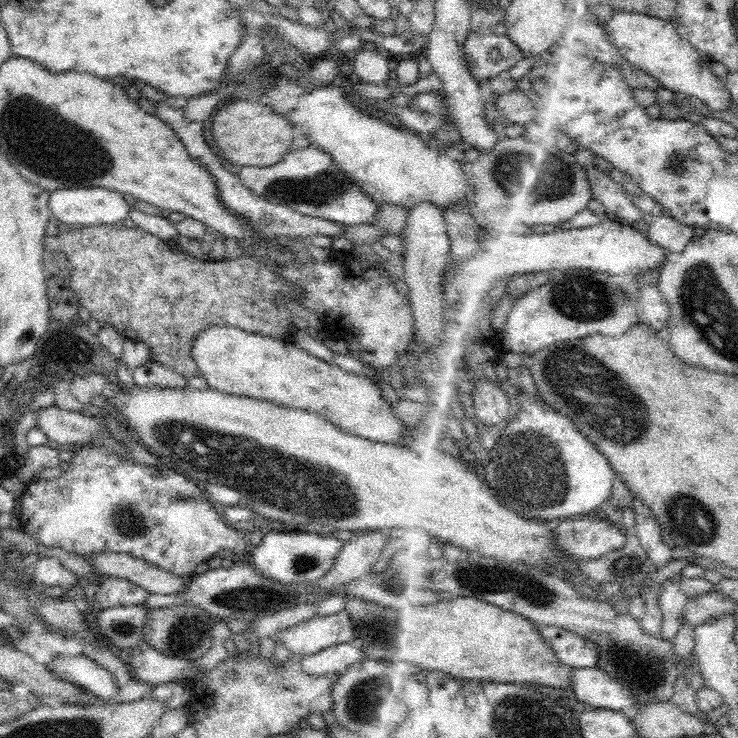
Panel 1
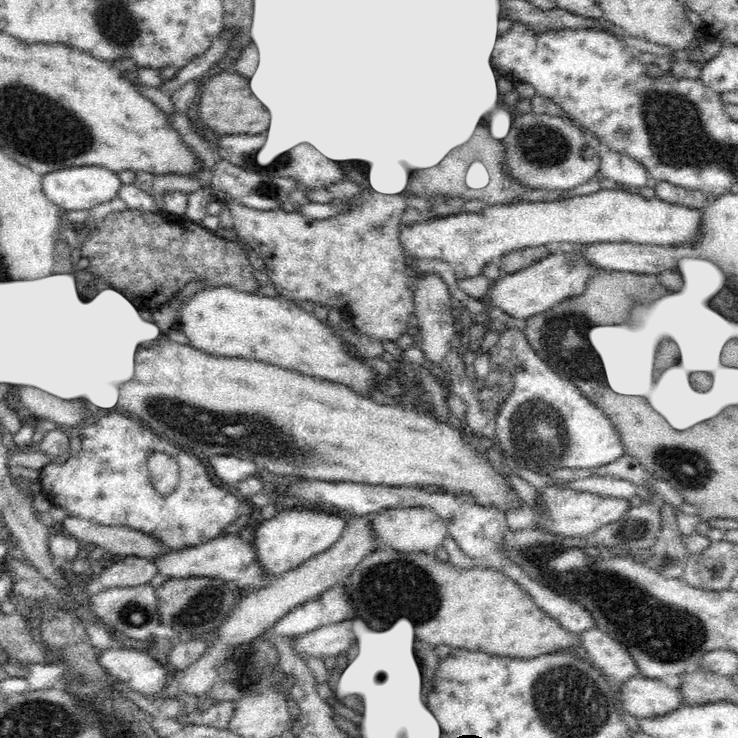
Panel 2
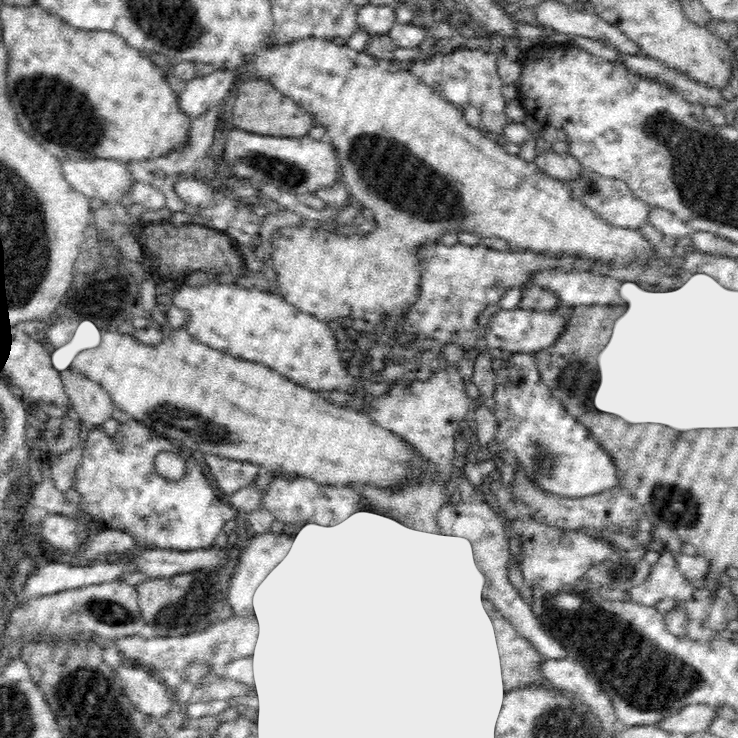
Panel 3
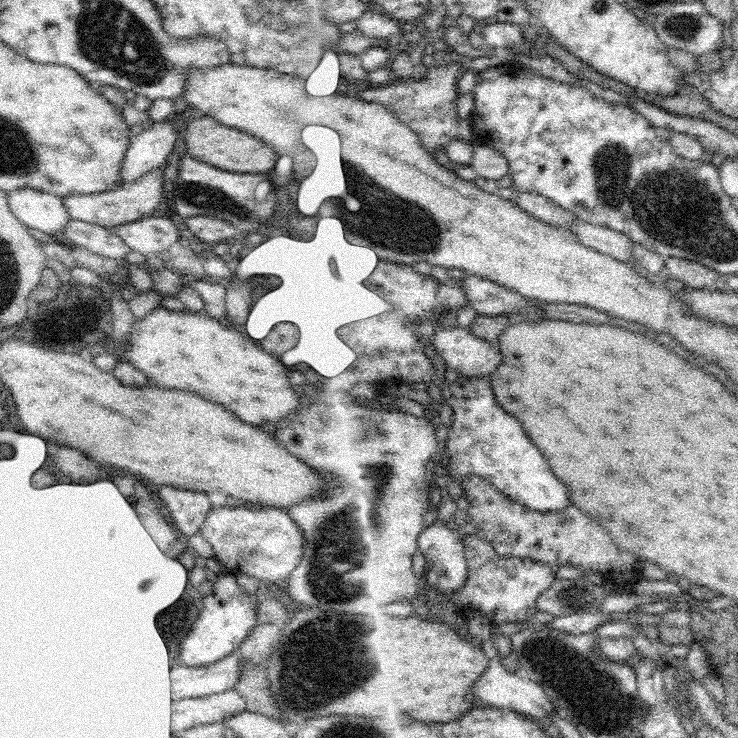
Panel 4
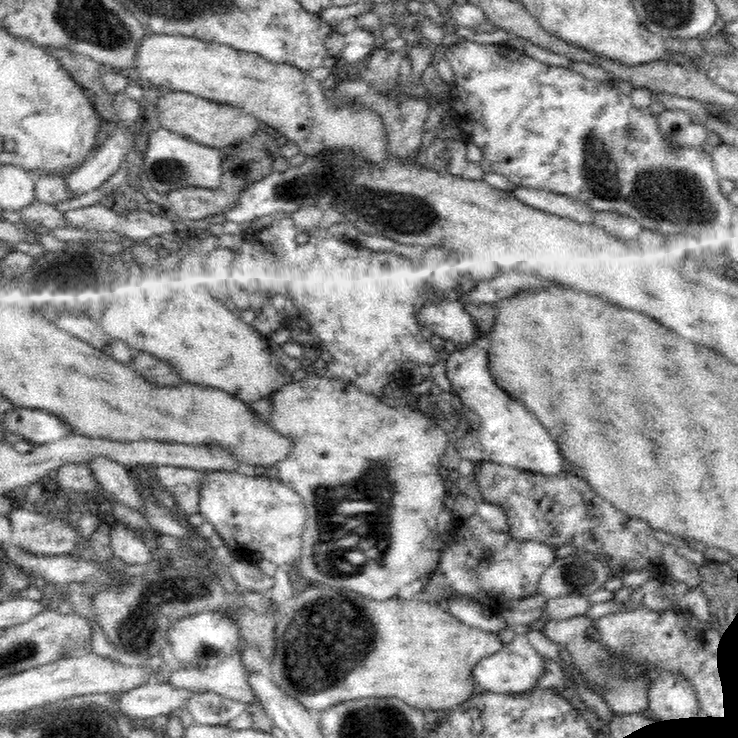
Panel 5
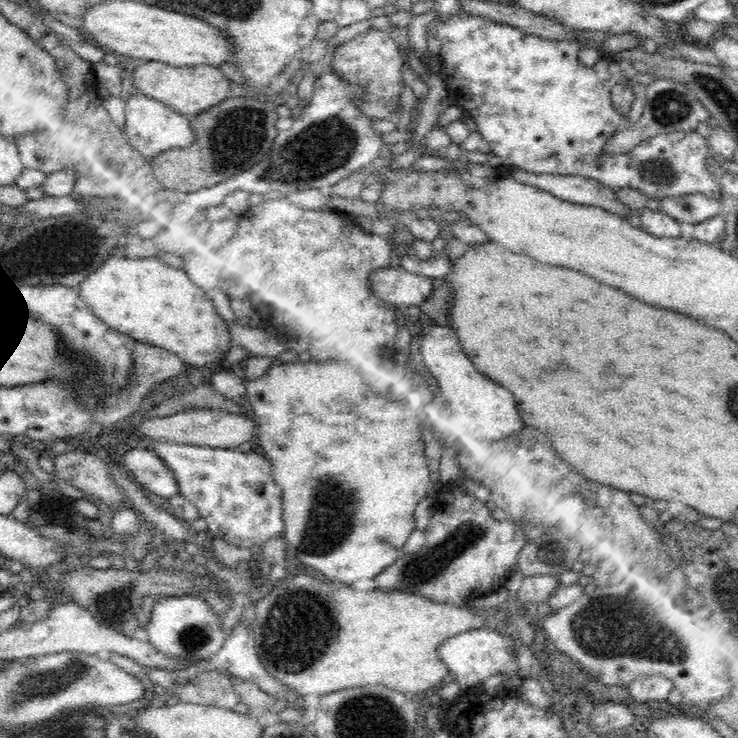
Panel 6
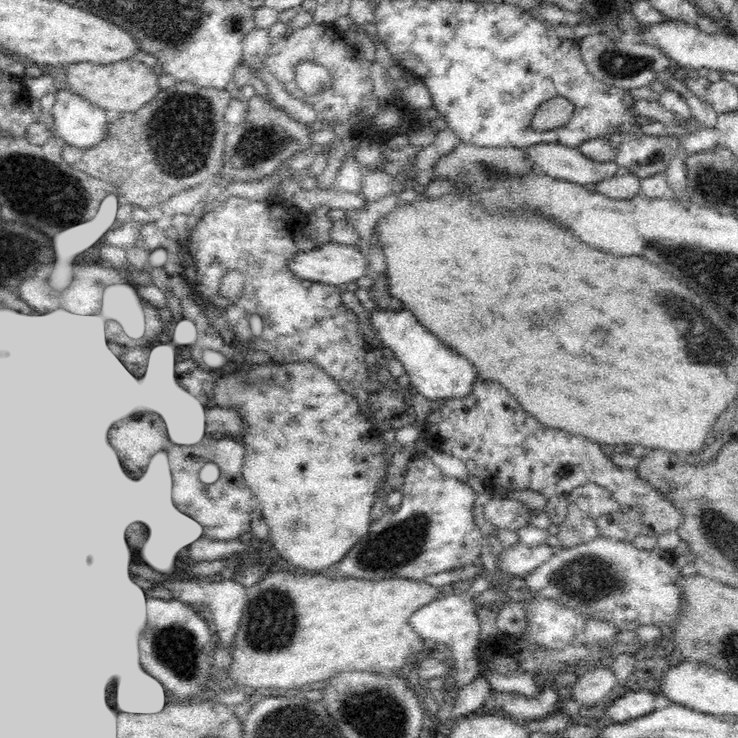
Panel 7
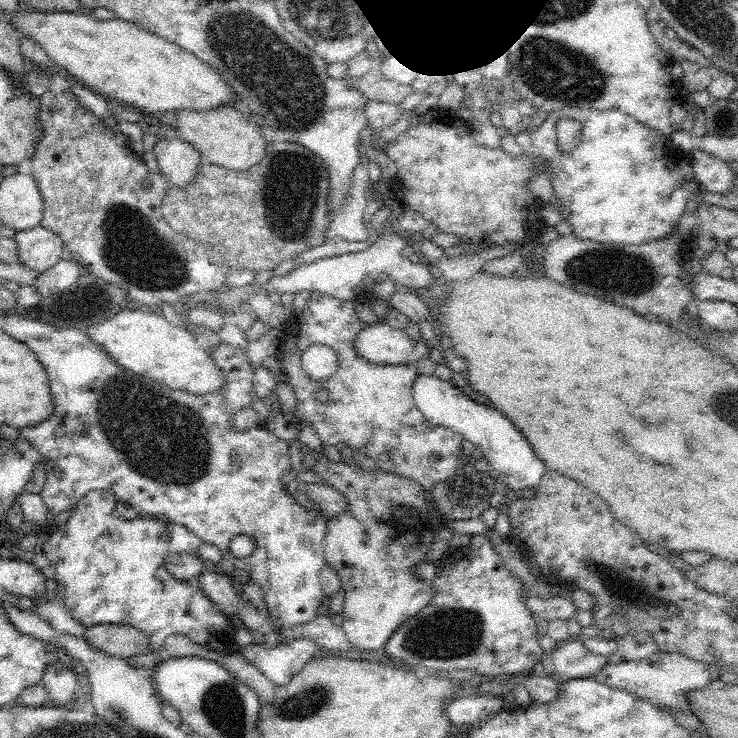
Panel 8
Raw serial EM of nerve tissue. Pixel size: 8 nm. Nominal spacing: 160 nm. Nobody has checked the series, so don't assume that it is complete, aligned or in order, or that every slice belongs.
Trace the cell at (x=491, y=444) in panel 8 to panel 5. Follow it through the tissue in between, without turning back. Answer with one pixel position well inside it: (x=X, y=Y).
(x=502, y=431)

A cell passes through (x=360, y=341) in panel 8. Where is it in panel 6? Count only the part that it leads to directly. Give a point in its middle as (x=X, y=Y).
(x=394, y=285)

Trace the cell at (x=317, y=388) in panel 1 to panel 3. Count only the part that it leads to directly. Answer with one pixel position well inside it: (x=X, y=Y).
(x=259, y=327)

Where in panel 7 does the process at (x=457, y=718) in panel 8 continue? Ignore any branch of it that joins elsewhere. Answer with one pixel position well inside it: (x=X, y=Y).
(x=451, y=620)

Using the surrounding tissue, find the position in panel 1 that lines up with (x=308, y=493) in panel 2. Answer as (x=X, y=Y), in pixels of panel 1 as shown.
(x=289, y=525)

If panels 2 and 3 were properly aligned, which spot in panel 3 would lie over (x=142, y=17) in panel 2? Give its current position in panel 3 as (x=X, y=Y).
(x=193, y=16)

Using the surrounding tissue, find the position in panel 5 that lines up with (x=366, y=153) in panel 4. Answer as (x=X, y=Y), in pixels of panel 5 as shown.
(x=356, y=139)

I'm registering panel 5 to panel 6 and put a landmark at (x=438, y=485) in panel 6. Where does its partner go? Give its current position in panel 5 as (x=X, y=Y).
(x=448, y=506)

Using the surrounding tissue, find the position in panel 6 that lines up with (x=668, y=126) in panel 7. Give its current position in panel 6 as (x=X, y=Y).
(x=721, y=179)

